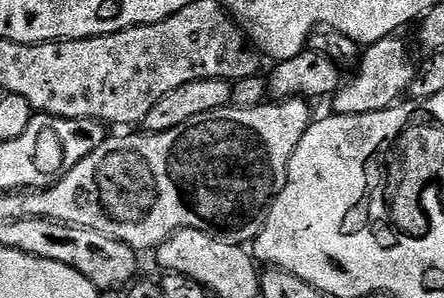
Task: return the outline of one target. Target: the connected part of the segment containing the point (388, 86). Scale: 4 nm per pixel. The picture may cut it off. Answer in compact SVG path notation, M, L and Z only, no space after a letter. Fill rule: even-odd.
M394 34L368 45L362 51L360 61L355 68L357 73L354 74L353 81L350 84L348 81L332 97L332 111L336 115L358 116L359 114L371 114L379 110L387 110L408 93L411 82L417 73L418 65L413 64L413 56L409 53L408 46L400 40L401 38L400 35Z

